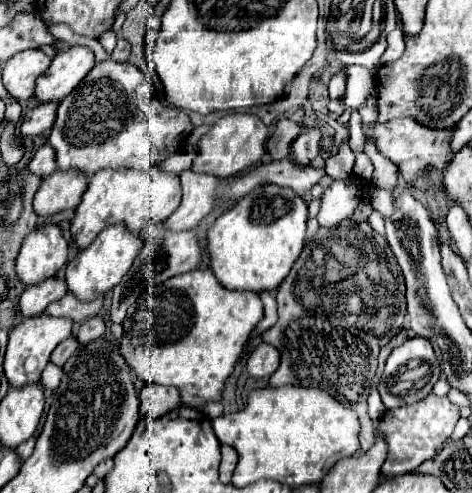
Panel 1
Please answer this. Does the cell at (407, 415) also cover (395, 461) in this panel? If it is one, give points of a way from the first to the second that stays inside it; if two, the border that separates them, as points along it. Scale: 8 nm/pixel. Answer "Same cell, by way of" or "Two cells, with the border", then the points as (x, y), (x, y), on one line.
Same cell, by way of (409, 439)

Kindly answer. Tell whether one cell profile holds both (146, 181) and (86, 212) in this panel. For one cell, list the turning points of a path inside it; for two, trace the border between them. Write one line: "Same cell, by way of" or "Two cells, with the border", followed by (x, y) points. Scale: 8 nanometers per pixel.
Same cell, by way of (119, 196)

